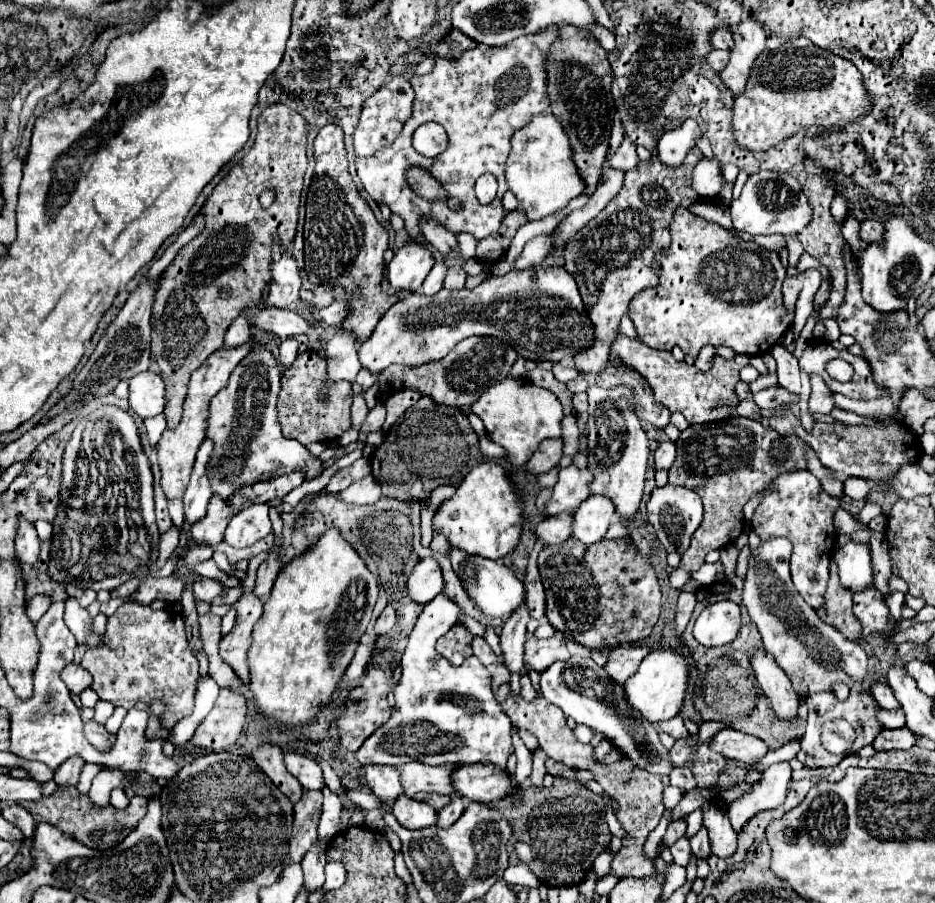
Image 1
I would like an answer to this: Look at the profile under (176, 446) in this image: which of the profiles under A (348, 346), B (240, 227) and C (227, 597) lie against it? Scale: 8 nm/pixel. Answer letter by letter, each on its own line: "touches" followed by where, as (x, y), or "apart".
A: apart
B: touches (187, 387)
C: apart

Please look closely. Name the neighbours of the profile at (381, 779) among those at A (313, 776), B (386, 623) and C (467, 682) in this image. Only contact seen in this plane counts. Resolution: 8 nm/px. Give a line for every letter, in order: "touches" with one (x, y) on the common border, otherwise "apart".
A: apart
B: apart
C: touches (380, 763)

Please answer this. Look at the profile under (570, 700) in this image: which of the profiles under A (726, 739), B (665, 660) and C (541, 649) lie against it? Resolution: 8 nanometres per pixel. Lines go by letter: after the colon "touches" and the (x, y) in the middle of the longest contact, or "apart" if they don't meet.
A: apart
B: touches (634, 711)
C: touches (551, 664)

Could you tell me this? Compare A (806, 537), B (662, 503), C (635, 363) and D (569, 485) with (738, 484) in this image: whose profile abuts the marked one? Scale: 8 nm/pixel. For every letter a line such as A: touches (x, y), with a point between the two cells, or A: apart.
A: touches (786, 471)
B: touches (702, 509)
C: touches (712, 421)
D: apart

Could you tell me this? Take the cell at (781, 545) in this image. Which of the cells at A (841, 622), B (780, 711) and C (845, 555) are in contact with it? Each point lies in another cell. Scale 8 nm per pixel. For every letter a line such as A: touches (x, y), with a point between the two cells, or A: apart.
A: touches (834, 627)
B: touches (781, 670)
C: apart

